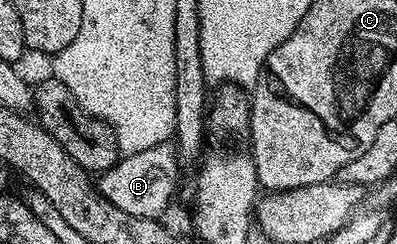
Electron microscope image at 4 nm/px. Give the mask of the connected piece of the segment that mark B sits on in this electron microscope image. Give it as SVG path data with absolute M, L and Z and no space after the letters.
M173 142L152 145L152 149L144 149L144 153L122 155L116 165L108 171L101 172L96 186L101 195L116 205L116 209L124 209L124 213L132 213L132 217L148 217L158 219L170 207L170 198L178 187L178 166L180 160Z

